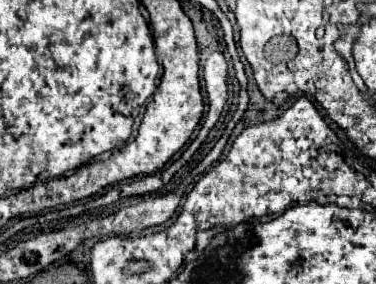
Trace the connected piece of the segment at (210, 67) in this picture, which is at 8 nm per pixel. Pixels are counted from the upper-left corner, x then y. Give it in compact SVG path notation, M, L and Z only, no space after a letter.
M211 53L203 65L203 79L205 79L205 89L207 89L207 97L209 97L209 111L205 115L205 121L197 133L197 137L191 141L191 145L183 151L183 155L179 159L175 159L169 167L165 167L161 175L163 183L169 183L169 179L173 179L173 171L181 171L181 167L185 167L185 163L189 163L189 159L193 159L193 151L197 151L197 147L201 147L201 143L205 143L209 131L213 129L213 125L217 123L223 105L227 101L227 61L221 53Z

